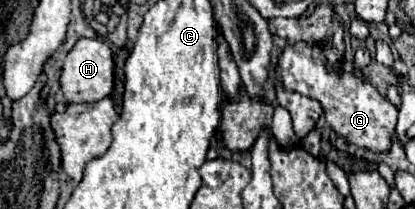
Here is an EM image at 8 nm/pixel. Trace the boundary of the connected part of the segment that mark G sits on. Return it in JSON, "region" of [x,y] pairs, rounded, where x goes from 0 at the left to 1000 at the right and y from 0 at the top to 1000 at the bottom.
{"region":[[[694,211],[665,287],[660,364],[689,440],[723,440],[752,478],[766,478],[786,593],[810,632],[814,660],[829,660],[834,679],[863,708],[882,708],[892,727],[940,727],[959,526],[892,392],[863,373],[853,344],[824,344],[824,325],[800,325],[776,258],[771,211]]]}

